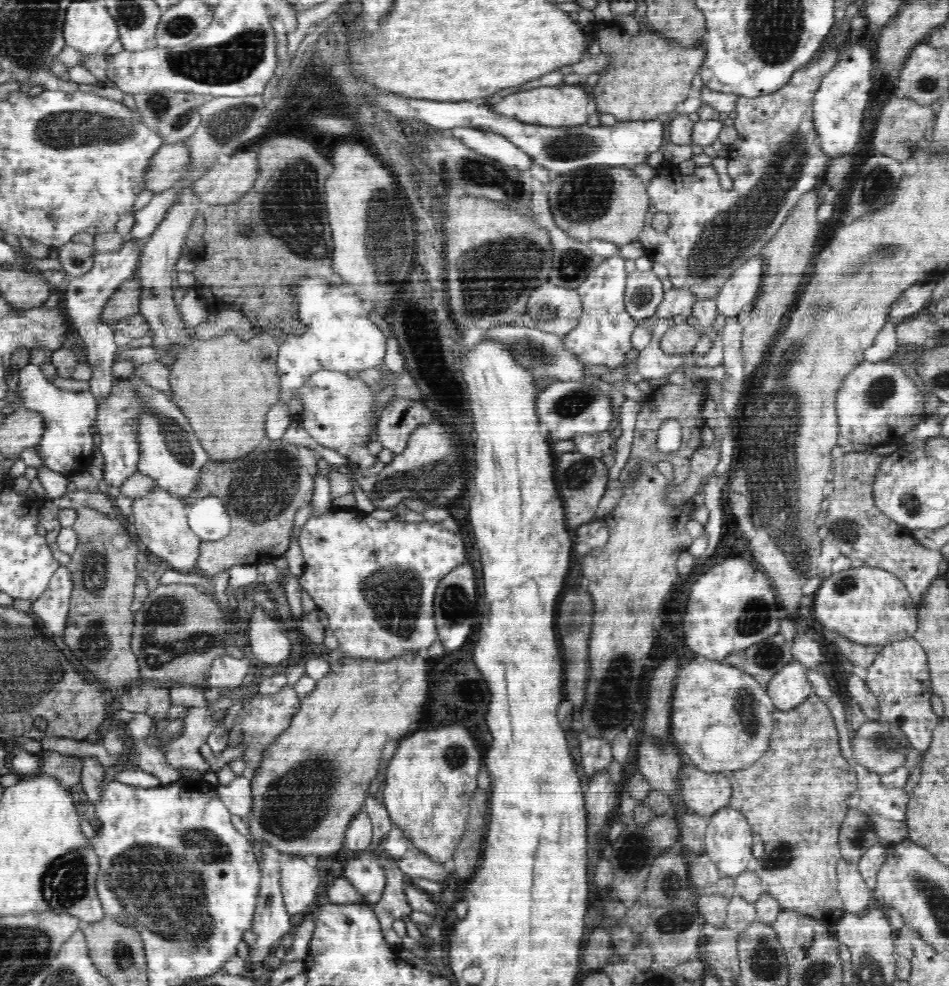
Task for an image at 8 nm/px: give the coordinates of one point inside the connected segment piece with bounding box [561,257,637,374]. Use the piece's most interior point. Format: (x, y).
(603, 335)

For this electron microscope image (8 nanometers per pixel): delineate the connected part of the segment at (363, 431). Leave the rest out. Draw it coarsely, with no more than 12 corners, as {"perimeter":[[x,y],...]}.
{"perimeter":[[318,369],[296,389],[318,444],[368,469],[374,392]]}

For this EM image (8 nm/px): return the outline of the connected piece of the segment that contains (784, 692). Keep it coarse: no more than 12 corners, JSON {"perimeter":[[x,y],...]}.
{"perimeter":[[796,660],[766,690],[779,711],[798,707],[815,689]]}

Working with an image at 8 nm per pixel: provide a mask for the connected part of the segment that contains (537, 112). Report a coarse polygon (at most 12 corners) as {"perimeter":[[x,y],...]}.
{"perimeter":[[541,86],[491,105],[524,124],[578,127],[591,115],[580,86]]}

